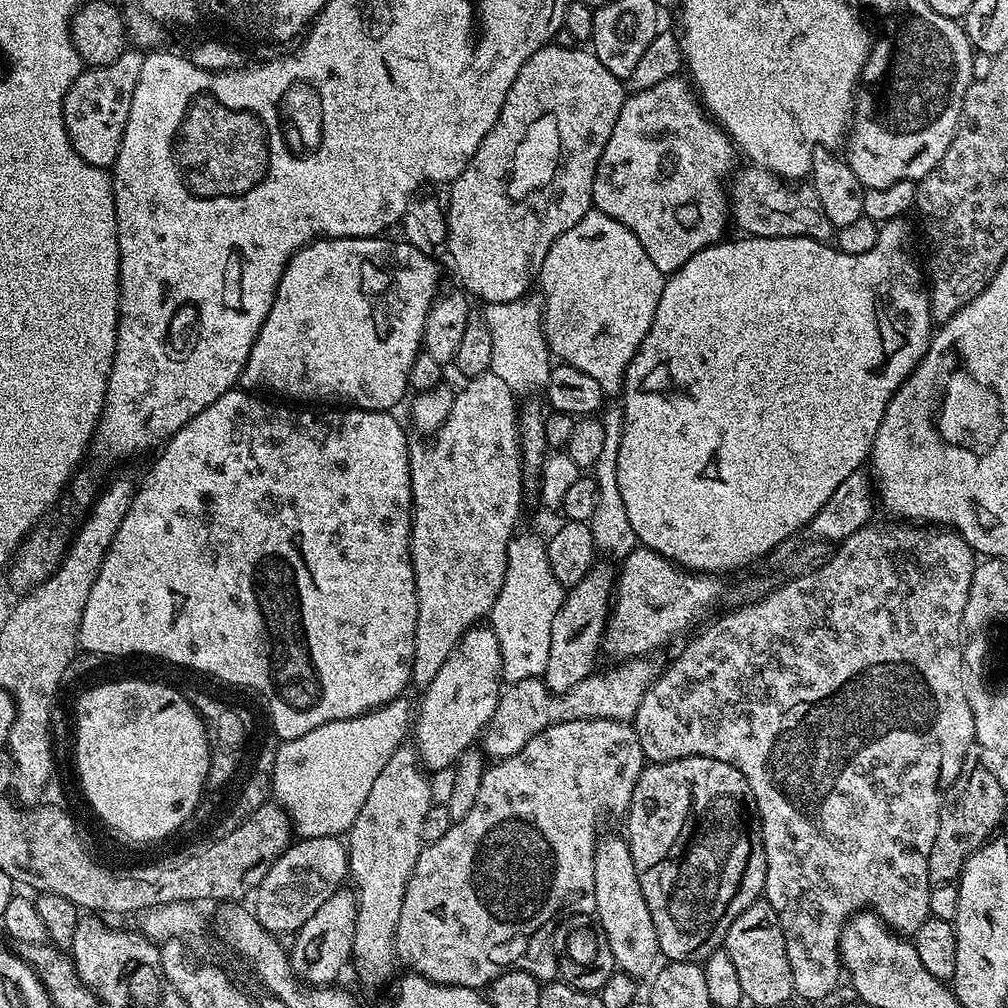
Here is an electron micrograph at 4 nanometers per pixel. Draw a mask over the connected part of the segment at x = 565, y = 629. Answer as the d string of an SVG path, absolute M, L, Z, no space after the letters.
M593 563L591 570L586 574L586 578L582 578L582 582L578 582L572 588L567 589L567 596L554 618L550 631L550 658L542 675L544 684L552 692L574 690L574 686L578 686L578 682L582 682L582 678L586 678L597 671L596 655L599 657L602 652L604 631L608 625L608 614L612 610L612 597L617 578L614 568L608 564L600 563Z

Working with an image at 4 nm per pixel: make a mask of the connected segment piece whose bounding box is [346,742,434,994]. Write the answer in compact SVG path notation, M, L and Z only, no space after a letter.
M405 742L382 766L358 818L346 833L350 884L356 894L356 925L352 955L356 976L364 991L372 994L384 987L394 974L396 927L402 914L402 898L425 843L422 822L434 804L429 777L418 763L415 747Z

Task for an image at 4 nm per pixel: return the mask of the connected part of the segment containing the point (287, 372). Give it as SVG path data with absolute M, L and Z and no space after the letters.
M334 236L331 238L321 238L313 240L311 244L307 244L305 248L299 248L291 258L288 259L288 265L284 267L284 274L278 286L276 287L276 297L274 302L270 306L270 310L266 314L266 322L262 322L262 330L258 334L258 338L254 342L254 346L250 350L248 355L248 361L244 367L244 372L240 375L238 381L239 387L244 390L260 390L256 388L269 388L272 392L281 392L284 396L289 396L289 401L292 402L304 402L300 400L324 400L329 396L330 399L345 400L345 405L351 406L356 410L363 410L365 412L386 412L395 409L395 404L399 402L404 396L404 391L409 391L410 385L408 379L410 378L410 366L414 366L414 358L422 351L424 327L426 326L427 312L431 308L431 304L437 298L438 293L441 291L442 285L440 285L440 268L435 263L437 262L433 257L422 254L422 250L418 250L413 244L405 242L403 239L397 238L397 240L384 240L388 238L377 238L374 236Z

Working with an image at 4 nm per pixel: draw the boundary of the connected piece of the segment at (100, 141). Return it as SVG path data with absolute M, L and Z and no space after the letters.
M125 50L117 60L106 66L85 67L70 86L64 99L64 125L74 150L90 166L111 169L122 146L122 134L130 118L130 98L134 98L134 86L142 74L145 53Z

